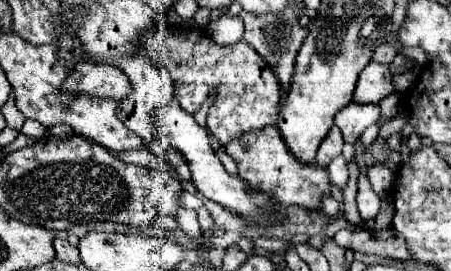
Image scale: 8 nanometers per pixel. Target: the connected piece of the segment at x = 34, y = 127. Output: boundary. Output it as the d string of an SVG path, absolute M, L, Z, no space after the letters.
M31 119L25 121L25 125L23 125L21 131L23 131L25 135L33 137L33 139L41 139L41 137L47 137L47 135L49 135L49 127L41 125L39 121L31 121Z

